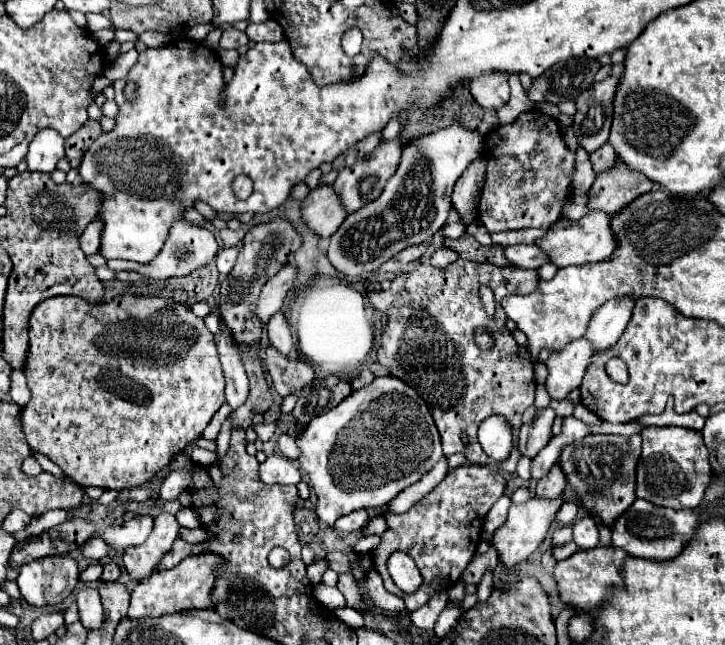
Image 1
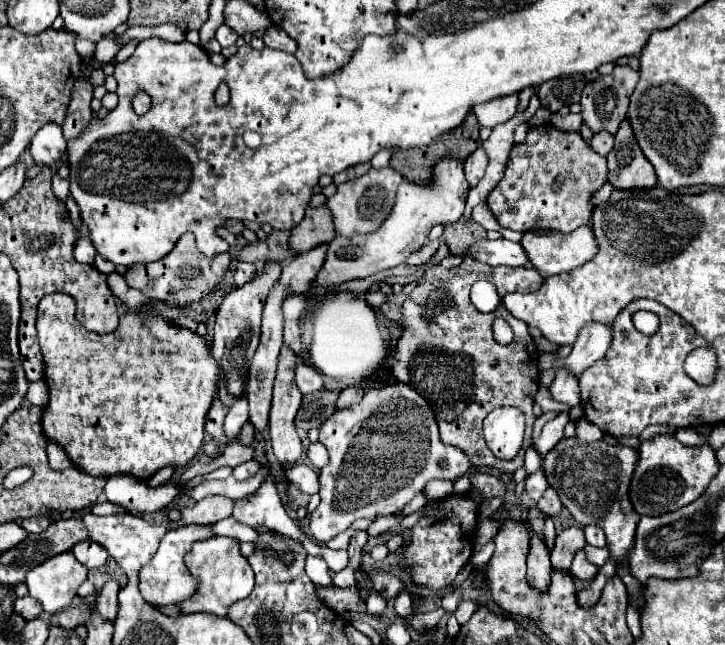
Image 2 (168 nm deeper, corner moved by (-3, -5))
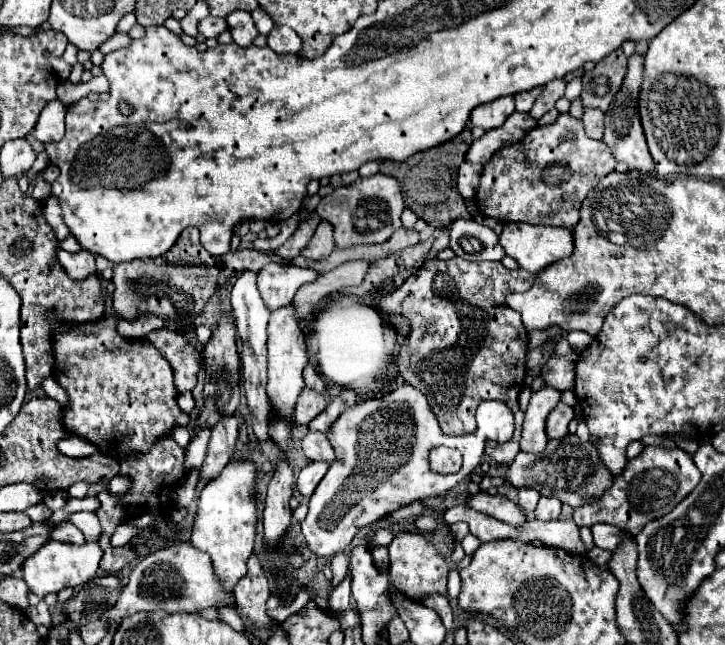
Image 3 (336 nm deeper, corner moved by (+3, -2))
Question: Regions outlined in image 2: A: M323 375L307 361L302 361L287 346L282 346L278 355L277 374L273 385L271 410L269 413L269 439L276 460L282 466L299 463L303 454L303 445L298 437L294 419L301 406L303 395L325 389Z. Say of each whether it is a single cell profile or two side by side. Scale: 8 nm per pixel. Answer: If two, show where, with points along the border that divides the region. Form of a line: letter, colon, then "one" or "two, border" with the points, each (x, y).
A: two, border (300, 361), (292, 371), (292, 380), (296, 388), (303, 394)

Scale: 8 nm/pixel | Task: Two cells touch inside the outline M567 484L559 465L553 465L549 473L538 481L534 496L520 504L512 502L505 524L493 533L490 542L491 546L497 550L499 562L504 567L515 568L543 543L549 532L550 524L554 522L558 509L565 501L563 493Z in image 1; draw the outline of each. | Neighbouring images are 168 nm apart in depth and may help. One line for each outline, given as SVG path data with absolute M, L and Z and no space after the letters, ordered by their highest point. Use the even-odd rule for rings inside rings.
M553 465L549 473L538 481L534 497L545 500L563 498L564 489L566 489L567 484L567 480L565 480L559 465Z
M531 496L523 503L512 502L508 510L505 524L493 533L491 546L497 550L499 562L506 568L515 568L526 560L545 540L549 532L550 524L554 522L558 509L564 503L564 499L545 500Z

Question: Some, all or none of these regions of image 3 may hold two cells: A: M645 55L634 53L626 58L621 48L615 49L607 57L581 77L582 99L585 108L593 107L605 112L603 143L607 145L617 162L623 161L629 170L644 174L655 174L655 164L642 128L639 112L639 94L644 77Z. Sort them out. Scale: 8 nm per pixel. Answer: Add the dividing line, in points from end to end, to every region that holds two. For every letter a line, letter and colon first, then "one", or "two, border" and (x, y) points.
A: two, border (627, 58), (626, 72), (605, 112)

